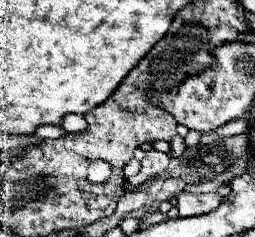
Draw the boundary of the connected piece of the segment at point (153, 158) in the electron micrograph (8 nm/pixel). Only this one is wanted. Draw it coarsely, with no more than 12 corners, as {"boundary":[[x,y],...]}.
{"boundary":[[151,149],[141,161],[141,171],[129,177],[133,187],[149,175],[159,175],[169,167],[167,153]]}

